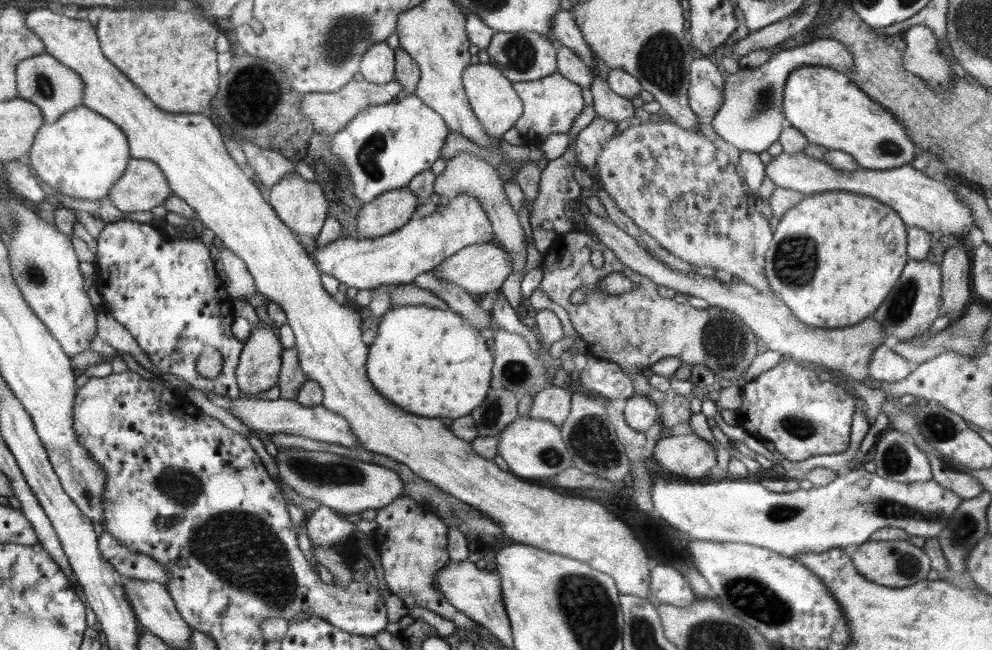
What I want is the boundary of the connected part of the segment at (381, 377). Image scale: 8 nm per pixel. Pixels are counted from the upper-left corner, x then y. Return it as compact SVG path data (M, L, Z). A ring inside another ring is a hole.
M428 305L392 306L376 320L372 332L378 333L378 336L369 348L366 364L368 378L380 395L406 412L435 419L456 419L472 413L488 396L494 356L486 345L487 336L484 334L482 338L480 332L466 323L458 313Z

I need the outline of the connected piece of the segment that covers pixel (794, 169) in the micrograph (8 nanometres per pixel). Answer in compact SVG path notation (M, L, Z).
M783 152L772 157L774 159L765 165L765 176L773 180L777 187L794 189L806 196L826 191L846 191L874 197L894 208L905 225L918 227L931 235L939 231L968 241L969 232L975 226L971 208L947 184L928 178L912 165L881 171L859 167L850 172L832 168L827 162L810 158L803 152Z

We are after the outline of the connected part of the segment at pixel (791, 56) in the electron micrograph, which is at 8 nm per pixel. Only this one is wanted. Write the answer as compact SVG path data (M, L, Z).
M819 38L800 47L778 51L756 68L740 68L724 76L724 102L714 118L707 120L714 132L741 151L759 154L779 138L787 120L783 115L783 96L789 72L804 65L822 65L841 73L853 70L850 51L838 40Z

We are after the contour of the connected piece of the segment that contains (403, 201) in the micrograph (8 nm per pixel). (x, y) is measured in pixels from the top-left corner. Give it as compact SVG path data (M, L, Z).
M406 187L384 191L357 212L358 237L379 237L406 224L419 205L417 196Z

